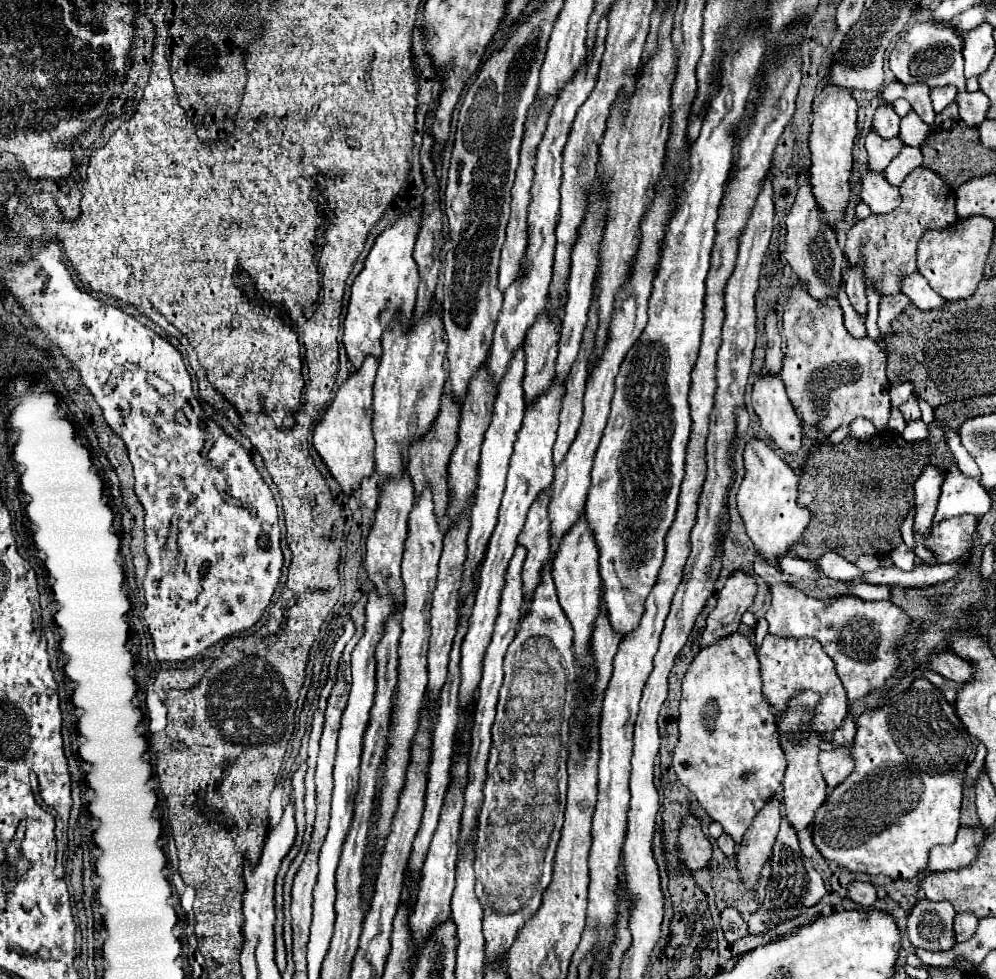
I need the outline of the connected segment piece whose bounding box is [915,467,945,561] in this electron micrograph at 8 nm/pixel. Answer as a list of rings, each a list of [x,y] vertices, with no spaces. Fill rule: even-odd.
[[[929,467],[925,469],[919,479],[915,481],[915,503],[917,503],[917,517],[915,517],[915,541],[917,549],[915,553],[925,561],[931,559],[931,551],[923,547],[921,537],[927,537],[927,527],[931,527],[935,509],[937,509],[937,497],[941,495],[941,485],[945,481],[945,469]]]

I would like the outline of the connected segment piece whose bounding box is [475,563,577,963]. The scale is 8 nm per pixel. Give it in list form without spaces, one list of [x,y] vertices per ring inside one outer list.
[[[551,563],[543,569],[543,581],[529,603],[529,613],[521,619],[519,633],[509,645],[505,661],[505,681],[499,693],[497,717],[493,723],[493,743],[487,763],[485,801],[481,805],[479,827],[477,827],[477,859],[475,893],[485,909],[483,937],[485,937],[485,963],[505,959],[513,945],[517,931],[541,905],[541,895],[551,883],[553,857],[563,827],[563,811],[567,797],[567,739],[569,725],[575,709],[575,651],[573,651],[573,629],[567,621],[551,579]]]

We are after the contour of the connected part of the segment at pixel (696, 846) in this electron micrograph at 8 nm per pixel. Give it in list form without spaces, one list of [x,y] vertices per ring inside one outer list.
[[[693,815],[681,817],[677,847],[679,847],[679,863],[683,863],[689,871],[703,869],[711,859],[711,843],[703,835],[701,825]]]

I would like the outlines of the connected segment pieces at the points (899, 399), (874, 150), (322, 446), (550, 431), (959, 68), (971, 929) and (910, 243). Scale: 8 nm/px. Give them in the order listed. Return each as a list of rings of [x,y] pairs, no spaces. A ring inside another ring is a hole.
[[[909,383],[891,387],[891,391],[889,391],[891,405],[893,405],[893,407],[901,405],[901,403],[911,395],[911,391],[913,391],[913,385],[909,385]]]
[[[873,131],[867,135],[865,139],[865,147],[867,147],[867,153],[869,153],[869,163],[867,167],[871,171],[883,171],[893,157],[897,157],[899,149],[903,147],[903,141],[901,137],[893,137],[893,139],[879,139],[879,135],[873,137]]]
[[[367,357],[363,367],[349,375],[349,379],[339,387],[333,403],[329,405],[323,419],[313,431],[313,447],[321,455],[331,477],[339,483],[345,495],[351,495],[361,479],[371,477],[375,471],[375,439],[371,433],[373,419],[373,381],[377,373],[377,359]]]
[[[551,381],[551,389],[547,393],[543,393],[543,397],[535,397],[535,405],[527,405],[525,407],[525,417],[523,417],[523,425],[517,433],[517,441],[515,441],[515,451],[511,455],[511,465],[509,465],[509,473],[507,473],[507,487],[505,487],[505,495],[503,495],[503,501],[501,501],[501,509],[499,509],[499,523],[489,539],[489,547],[487,547],[487,555],[485,555],[485,563],[483,563],[483,569],[481,569],[481,585],[479,585],[479,591],[477,591],[477,599],[475,599],[475,605],[473,605],[473,615],[469,619],[469,631],[463,639],[463,645],[461,645],[461,691],[459,691],[459,701],[461,701],[461,707],[459,707],[459,717],[461,717],[461,725],[459,729],[463,727],[465,723],[465,711],[467,707],[473,705],[473,693],[479,685],[479,677],[481,677],[481,667],[483,667],[483,653],[491,641],[491,633],[493,633],[493,625],[495,625],[495,619],[497,619],[497,607],[499,607],[499,597],[501,597],[501,591],[503,591],[503,577],[505,577],[505,571],[507,571],[507,565],[515,553],[515,545],[517,545],[517,535],[521,533],[523,529],[523,523],[525,523],[525,517],[527,517],[527,511],[531,507],[531,503],[535,501],[535,497],[547,489],[553,481],[553,443],[555,443],[555,437],[557,437],[557,427],[559,427],[559,409],[561,409],[561,401],[563,401],[563,393],[565,389],[559,389],[559,385],[555,385],[555,381]]]
[[[923,21],[913,25],[895,45],[889,55],[889,67],[897,81],[903,85],[925,83],[929,87],[955,85],[959,91],[965,91],[963,79],[963,57],[961,57],[963,39],[957,35],[951,25],[939,25],[933,21]]]
[[[973,913],[955,915],[953,931],[955,931],[955,941],[957,941],[957,943],[971,939],[971,937],[975,935],[975,929],[977,929],[977,919],[973,917]]]
[[[917,167],[911,175],[907,175],[903,185],[899,187],[899,193],[901,193],[901,205],[897,209],[893,209],[891,213],[885,213],[885,215],[869,215],[867,219],[857,221],[845,239],[847,259],[853,265],[857,265],[861,259],[865,261],[865,279],[867,279],[867,283],[873,283],[881,295],[897,295],[901,279],[905,275],[911,275],[917,271],[915,269],[915,251],[917,251],[917,241],[921,239],[921,235],[925,231],[945,229],[957,221],[955,191],[943,181],[943,177],[939,177],[939,173],[933,173],[931,169]]]

